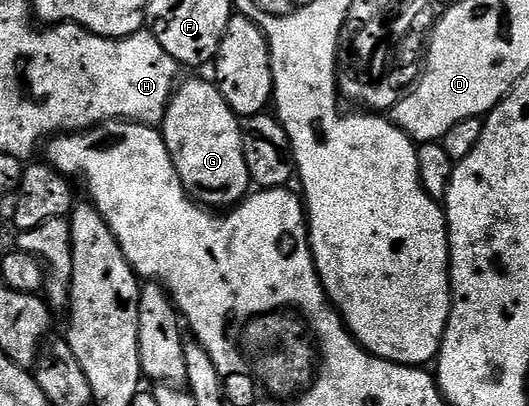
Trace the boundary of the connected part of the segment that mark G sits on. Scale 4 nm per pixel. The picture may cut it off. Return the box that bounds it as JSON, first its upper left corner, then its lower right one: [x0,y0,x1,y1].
[162,79,253,209]

